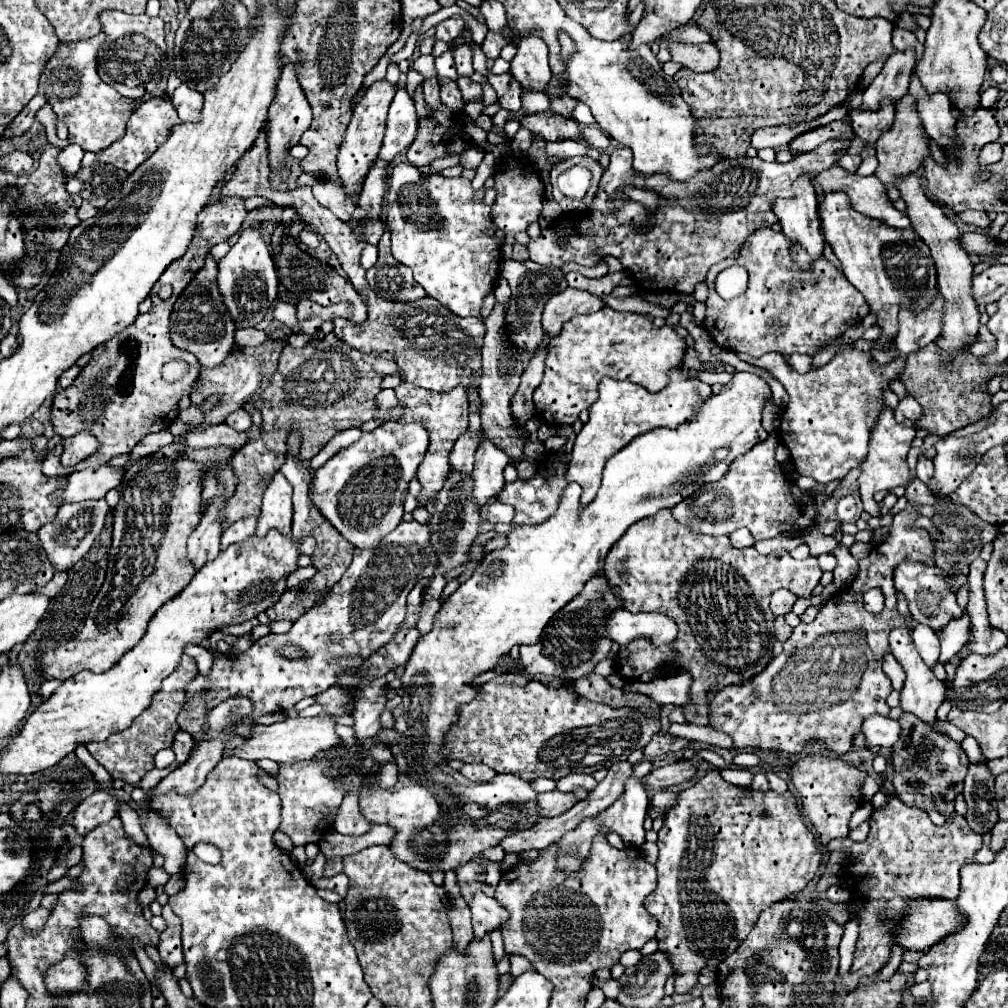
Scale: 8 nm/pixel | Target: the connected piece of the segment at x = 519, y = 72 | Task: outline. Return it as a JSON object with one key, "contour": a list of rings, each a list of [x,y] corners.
{"contour":[[[536,33],[518,39],[518,53],[510,65],[514,79],[530,91],[546,91],[554,77],[548,65],[548,49]]]}

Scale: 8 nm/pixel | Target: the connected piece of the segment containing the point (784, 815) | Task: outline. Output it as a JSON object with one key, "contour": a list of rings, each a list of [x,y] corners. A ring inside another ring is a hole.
{"contour":[[[708,771],[692,789],[686,789],[680,793],[678,803],[666,813],[666,823],[658,833],[658,847],[660,847],[660,857],[656,863],[658,869],[658,887],[654,893],[650,893],[644,901],[646,911],[656,917],[658,921],[658,933],[656,933],[656,941],[658,941],[658,951],[666,953],[672,967],[674,967],[674,975],[676,975],[676,993],[684,995],[684,993],[692,993],[692,989],[698,983],[698,975],[704,967],[708,965],[720,965],[720,961],[724,961],[724,957],[728,957],[732,951],[736,951],[736,947],[740,945],[740,941],[744,941],[744,937],[750,933],[750,929],[754,927],[754,923],[758,921],[760,909],[780,901],[782,897],[788,897],[792,893],[802,891],[808,881],[812,881],[818,873],[818,867],[822,863],[822,853],[816,847],[816,837],[814,833],[806,827],[802,811],[798,809],[798,799],[788,791],[784,795],[778,795],[774,791],[762,793],[762,791],[750,791],[744,787],[736,787],[726,783],[718,771]]]}

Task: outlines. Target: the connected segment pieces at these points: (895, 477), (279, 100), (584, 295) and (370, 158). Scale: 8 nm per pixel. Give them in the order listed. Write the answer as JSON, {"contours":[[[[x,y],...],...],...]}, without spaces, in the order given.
{"contours":[[[[884,407],[878,421],[876,421],[876,427],[872,429],[872,437],[870,437],[870,451],[868,451],[868,457],[866,461],[860,465],[862,469],[862,475],[860,475],[860,495],[862,495],[862,503],[864,503],[864,511],[870,513],[872,517],[880,517],[882,515],[882,509],[880,505],[874,501],[874,493],[876,491],[884,491],[888,487],[908,487],[912,483],[912,475],[910,475],[910,469],[906,465],[906,455],[912,447],[912,441],[916,437],[916,427],[914,423],[906,421],[906,423],[898,423],[894,419],[894,413]]],[[[292,65],[284,67],[280,79],[278,79],[278,89],[276,89],[276,97],[274,97],[274,103],[270,105],[270,111],[268,111],[268,161],[270,161],[270,169],[272,171],[280,171],[284,169],[286,165],[282,165],[282,161],[286,159],[286,153],[300,143],[300,137],[302,133],[310,127],[312,123],[312,109],[298,85],[298,79],[296,79],[296,71]]],[[[564,289],[562,293],[550,297],[542,313],[542,327],[548,337],[556,337],[562,331],[562,325],[574,315],[596,313],[600,309],[600,297],[594,297],[588,291],[580,289]]],[[[380,81],[366,91],[362,101],[358,101],[354,105],[354,117],[346,129],[346,137],[344,137],[340,153],[338,153],[338,177],[342,181],[344,193],[348,197],[352,197],[354,203],[358,203],[358,197],[362,193],[362,183],[382,147],[382,139],[384,139],[384,131],[386,131],[386,115],[388,115],[392,97],[394,97],[394,85],[390,85],[388,81]]]]}

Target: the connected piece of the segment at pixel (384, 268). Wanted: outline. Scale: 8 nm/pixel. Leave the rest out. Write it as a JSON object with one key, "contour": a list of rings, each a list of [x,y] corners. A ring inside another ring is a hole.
{"contour":[[[384,231],[378,243],[378,261],[366,271],[370,289],[388,301],[416,301],[426,297],[424,289],[412,279],[412,269],[394,261],[390,253],[390,231]]]}

